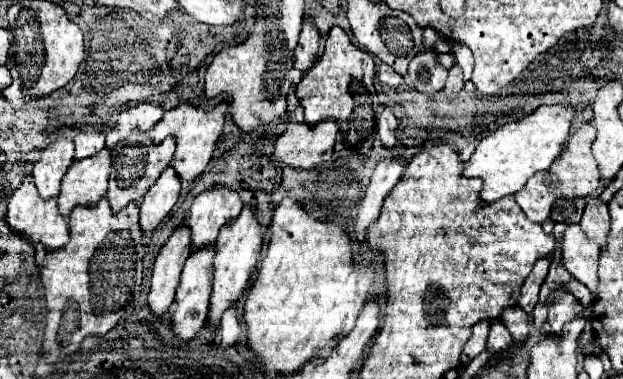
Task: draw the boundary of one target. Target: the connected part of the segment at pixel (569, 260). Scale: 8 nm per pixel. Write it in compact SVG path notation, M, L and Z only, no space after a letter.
M579 225L567 227L565 239L563 239L563 263L567 271L591 291L591 297L593 297L591 303L595 303L597 299L599 253L601 253L599 245L593 245L593 241L589 241L581 233Z

